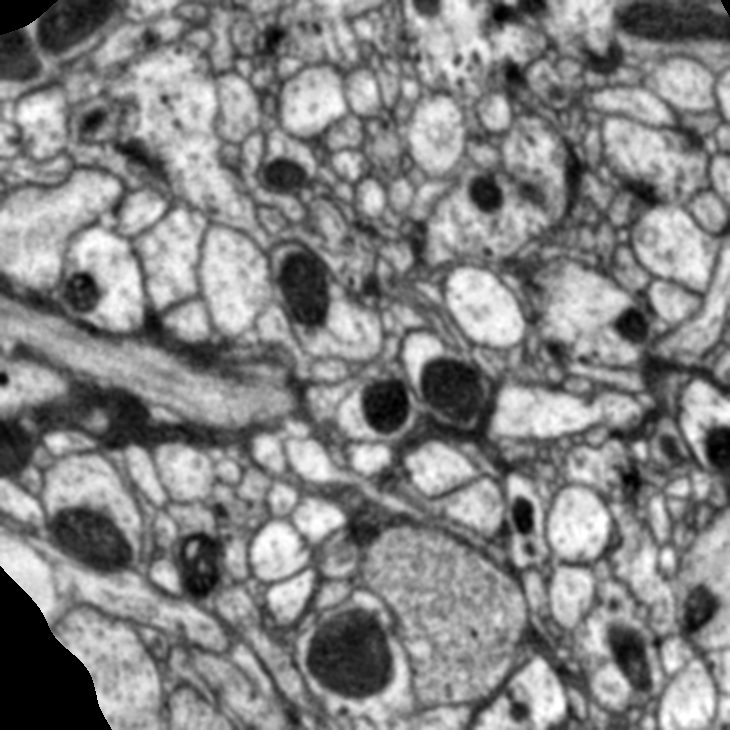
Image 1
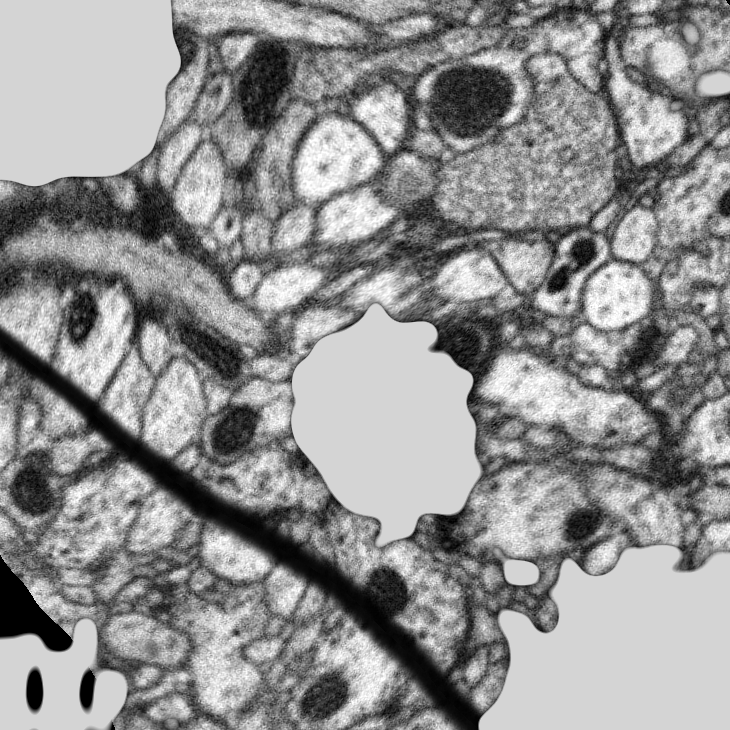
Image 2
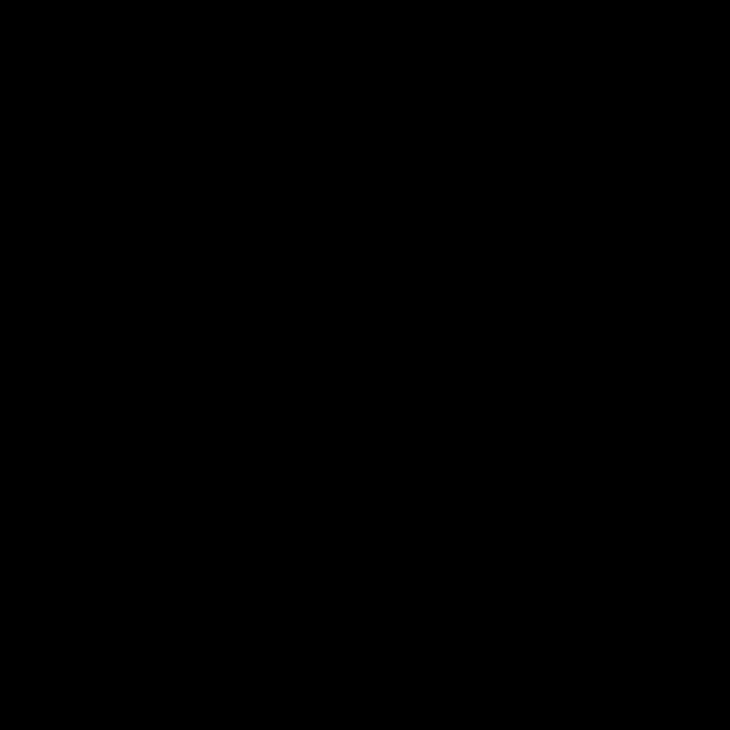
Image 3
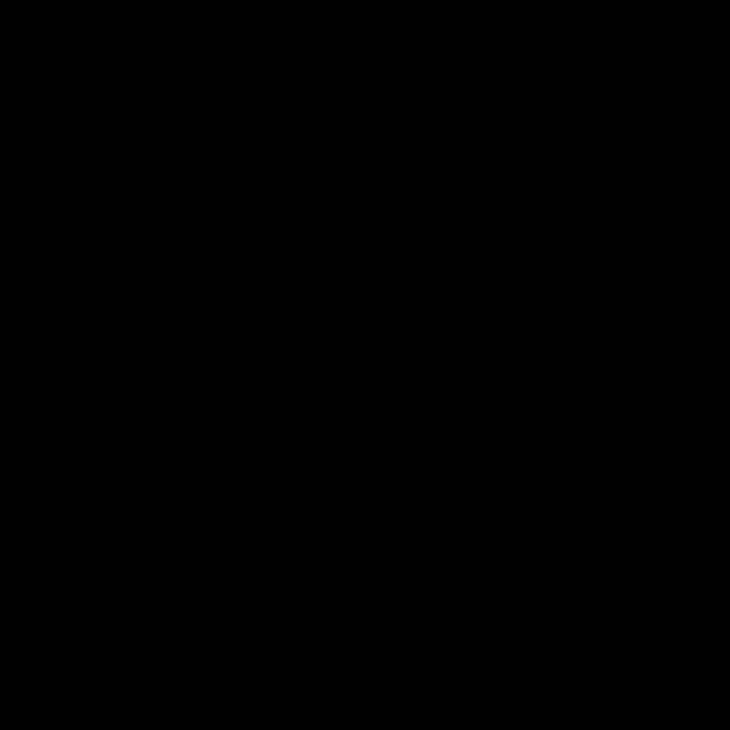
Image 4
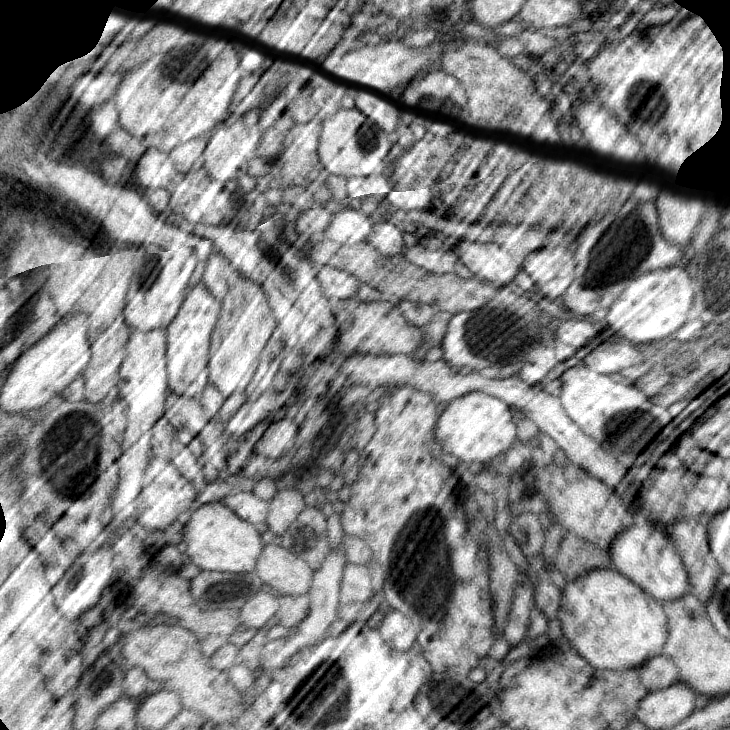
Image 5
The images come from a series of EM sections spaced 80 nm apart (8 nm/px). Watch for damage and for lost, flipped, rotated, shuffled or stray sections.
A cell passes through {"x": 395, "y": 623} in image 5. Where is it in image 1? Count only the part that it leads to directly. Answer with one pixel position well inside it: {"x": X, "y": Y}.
{"x": 495, "y": 112}

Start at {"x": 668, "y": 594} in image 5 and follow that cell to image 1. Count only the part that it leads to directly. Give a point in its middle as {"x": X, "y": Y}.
{"x": 671, "y": 302}

